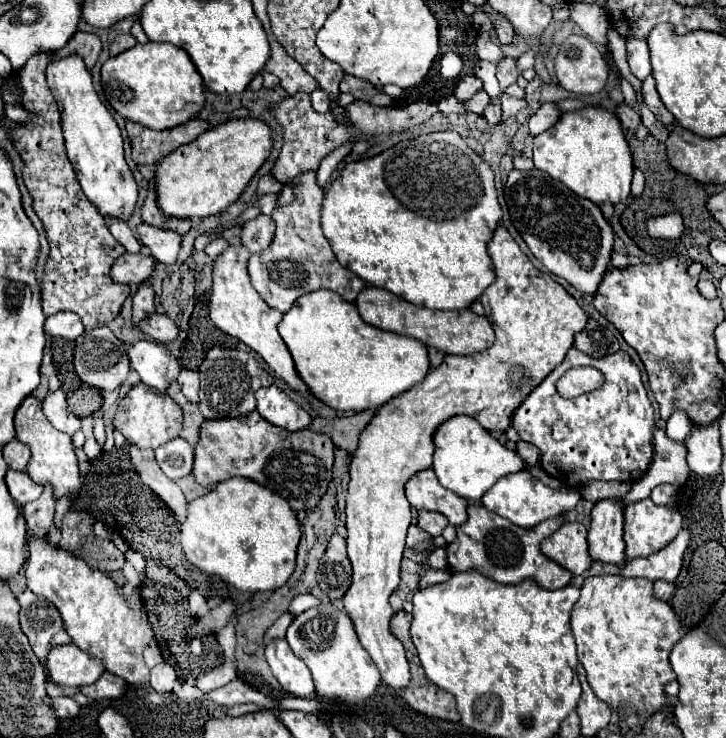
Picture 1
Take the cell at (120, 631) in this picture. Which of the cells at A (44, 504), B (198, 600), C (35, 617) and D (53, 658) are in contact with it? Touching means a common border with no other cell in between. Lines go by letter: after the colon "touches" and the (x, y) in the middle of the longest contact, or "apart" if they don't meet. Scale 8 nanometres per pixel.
A: touches (36, 537)
B: apart
C: touches (55, 607)
D: touches (90, 654)

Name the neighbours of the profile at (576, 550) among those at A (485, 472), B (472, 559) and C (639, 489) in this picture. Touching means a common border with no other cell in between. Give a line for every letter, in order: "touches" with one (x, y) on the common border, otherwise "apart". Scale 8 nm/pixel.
A: apart
B: touches (551, 558)
C: apart

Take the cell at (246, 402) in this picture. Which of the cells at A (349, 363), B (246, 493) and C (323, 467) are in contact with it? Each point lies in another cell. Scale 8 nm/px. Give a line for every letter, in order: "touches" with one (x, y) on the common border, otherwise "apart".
A: apart
B: apart
C: touches (230, 417)

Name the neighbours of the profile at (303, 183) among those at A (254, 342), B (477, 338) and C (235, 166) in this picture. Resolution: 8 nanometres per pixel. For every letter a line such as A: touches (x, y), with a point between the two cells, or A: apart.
A: touches (249, 274)
B: touches (358, 294)
C: apart

